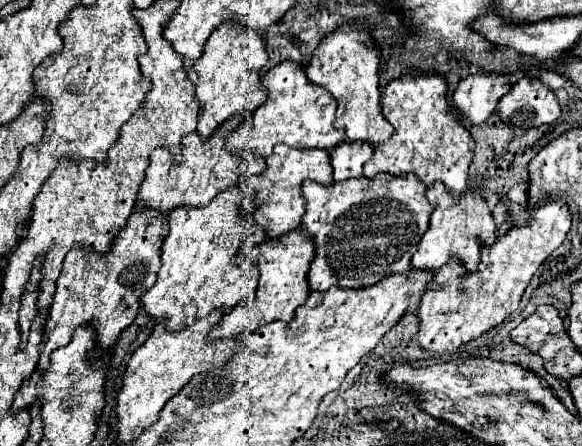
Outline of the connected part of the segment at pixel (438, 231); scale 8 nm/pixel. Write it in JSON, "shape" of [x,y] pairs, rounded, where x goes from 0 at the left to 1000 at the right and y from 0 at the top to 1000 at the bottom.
{"shape":[[[759,406],[739,415],[732,433],[735,451],[746,455],[746,473],[739,487],[739,509],[725,527],[718,545],[718,563],[708,576],[708,594],[718,603],[753,608],[773,576],[784,576],[797,590],[804,608],[814,608],[825,585],[825,558],[832,549],[845,549],[852,540],[852,504],[845,491],[845,473],[832,451],[828,424],[804,424],[790,442],[777,442]]]}

